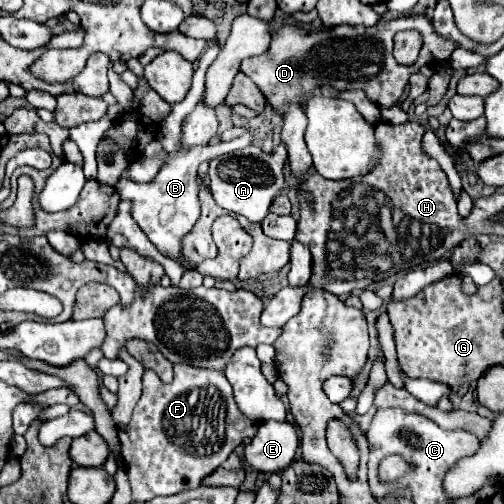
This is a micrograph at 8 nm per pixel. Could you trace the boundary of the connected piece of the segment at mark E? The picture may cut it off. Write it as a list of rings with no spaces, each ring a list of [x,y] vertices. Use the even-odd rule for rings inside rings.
[[[290,422],[260,424],[252,442],[244,448],[244,462],[264,474],[282,472],[294,462],[298,448],[296,428]]]

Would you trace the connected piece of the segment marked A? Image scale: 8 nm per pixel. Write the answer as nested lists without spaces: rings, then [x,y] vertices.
[[[284,144],[278,150],[264,152],[258,146],[246,146],[232,154],[218,156],[210,162],[208,178],[210,178],[210,192],[220,208],[232,212],[236,216],[244,216],[250,222],[262,222],[268,214],[272,200],[284,188],[284,162],[286,162],[286,148]]]

